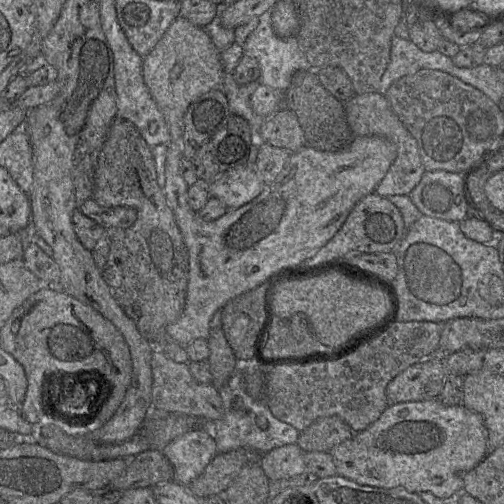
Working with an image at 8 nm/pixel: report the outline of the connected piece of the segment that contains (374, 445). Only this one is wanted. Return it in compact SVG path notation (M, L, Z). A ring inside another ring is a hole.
M437 399L402 402L388 406L381 416L363 431L330 451L336 475L360 485L379 488L403 487L410 492L430 492L445 501L453 501L463 492L463 474L474 469L487 456L487 429L480 414L464 405L446 406Z

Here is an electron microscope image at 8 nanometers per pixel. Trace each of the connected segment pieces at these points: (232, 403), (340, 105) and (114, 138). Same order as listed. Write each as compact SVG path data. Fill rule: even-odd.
M238 364L226 384L218 390L224 414L221 419L211 423L218 453L226 453L239 448L250 448L265 454L274 448L288 444L296 444L299 431L293 426L281 422L271 413L264 400L252 398L244 388L244 370L246 365ZM257 417L264 417L267 428L261 429L256 424Z
M297 70L284 92L284 106L294 112L305 134L306 146L321 152L339 152L347 148L354 135L351 132L344 103L336 99L321 84L317 71Z
M116 118L110 126L97 157L91 199L102 207L123 206L133 208L137 212L137 219L129 228L107 229L109 254L101 275L117 303L135 323L139 332L155 347L161 346L169 340L166 338L166 327L181 316L185 306L189 255L174 214L166 201L163 188L157 184L152 149L131 121Z

